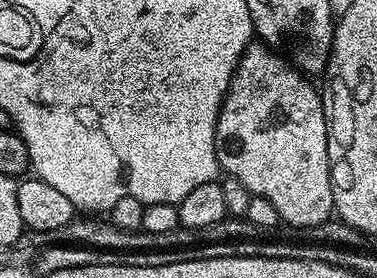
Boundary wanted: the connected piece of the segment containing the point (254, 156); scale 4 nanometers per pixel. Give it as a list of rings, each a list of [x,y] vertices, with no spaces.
[[[251,45],[241,54],[237,68],[233,74],[233,80],[229,86],[225,100],[221,103],[221,112],[215,125],[215,153],[217,154],[217,166],[228,178],[239,181],[249,190],[250,196],[258,195],[271,205],[275,205],[275,213],[279,213],[282,224],[288,226],[313,226],[327,221],[333,214],[333,190],[331,189],[331,177],[329,176],[329,154],[327,153],[327,121],[325,120],[325,105],[320,90],[312,87],[310,80],[302,75],[288,59],[278,52],[264,46]]]

